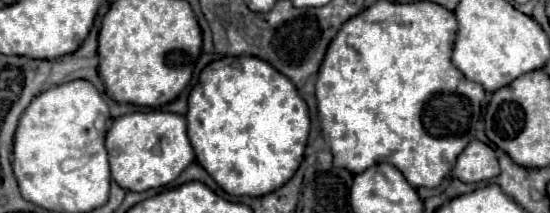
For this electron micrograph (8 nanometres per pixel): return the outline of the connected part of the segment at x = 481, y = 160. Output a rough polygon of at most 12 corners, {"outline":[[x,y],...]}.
{"outline":[[472,140],[452,172],[472,184],[496,178],[494,150]]}

